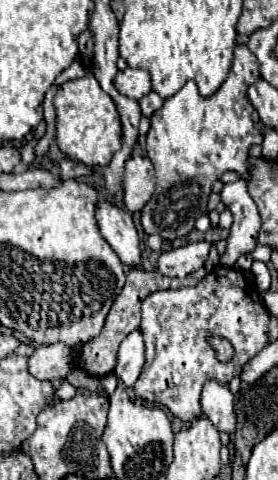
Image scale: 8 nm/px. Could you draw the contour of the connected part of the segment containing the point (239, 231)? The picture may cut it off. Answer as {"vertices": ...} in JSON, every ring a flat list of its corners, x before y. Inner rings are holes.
{"vertices":[[244,179,224,185,220,197,222,203,234,213,234,223,226,239,226,251,220,255,220,261,222,265,234,267,240,255,254,251,262,223,260,223,260,213,256,209,256,203,250,197]]}

